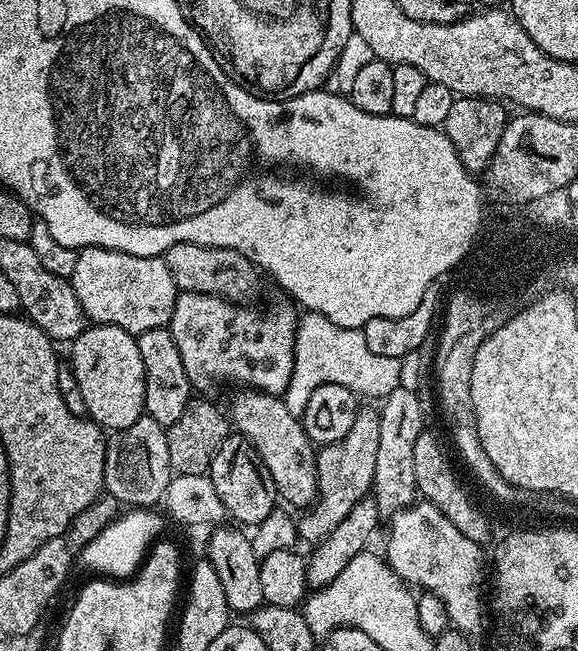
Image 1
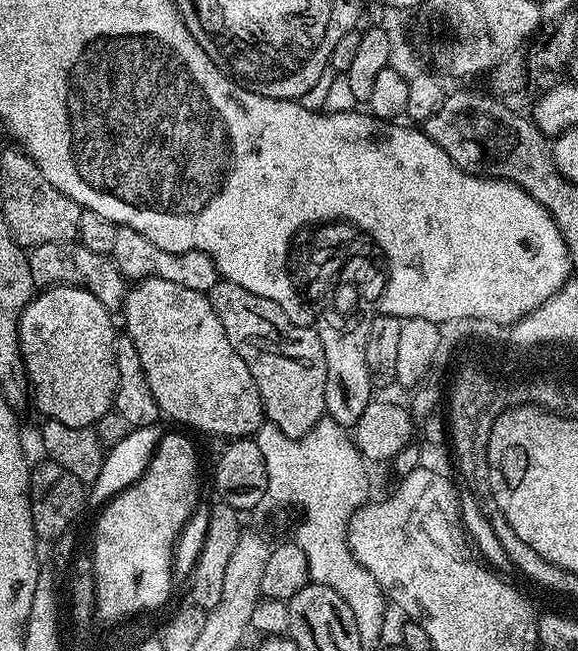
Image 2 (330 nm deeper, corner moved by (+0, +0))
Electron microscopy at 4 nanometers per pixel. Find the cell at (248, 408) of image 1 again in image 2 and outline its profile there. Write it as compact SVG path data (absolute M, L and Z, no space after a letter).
M152 276L149 280L142 280L133 283L127 289L124 297L124 307L122 317L126 327L126 335L134 342L134 350L138 350L138 358L142 362L142 370L146 370L146 382L150 382L150 394L154 394L154 402L158 402L161 413L165 417L177 420L180 424L189 424L192 428L197 428L200 432L206 432L209 437L221 436L223 438L252 438L256 432L266 423L262 398L258 394L258 386L246 370L246 362L238 358L238 350L230 346L230 338L226 338L226 330L222 330L222 322L218 322L218 314L214 314L214 306L210 306L207 295L198 290L190 290L186 286L178 286L178 282L170 282L166 278Z

